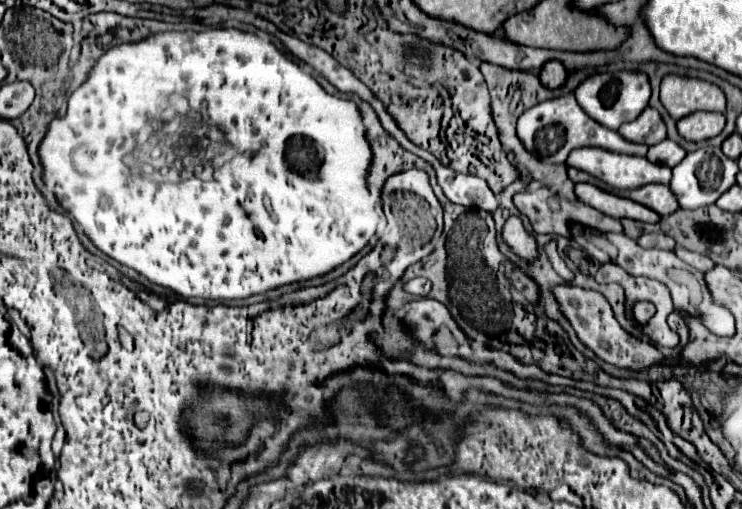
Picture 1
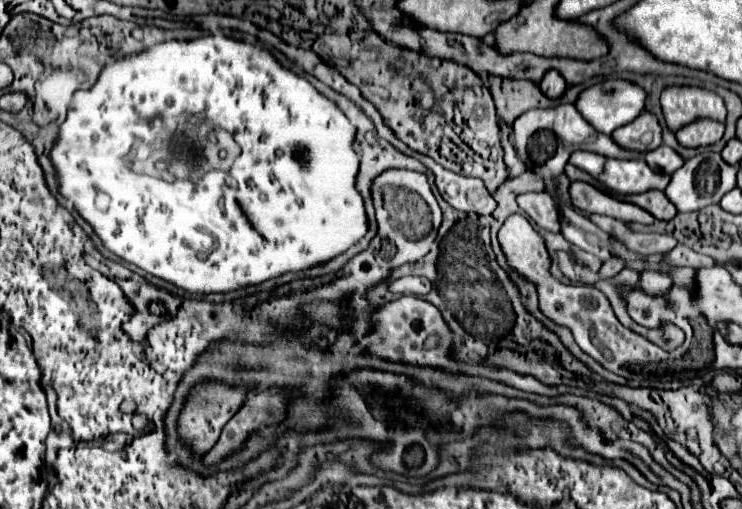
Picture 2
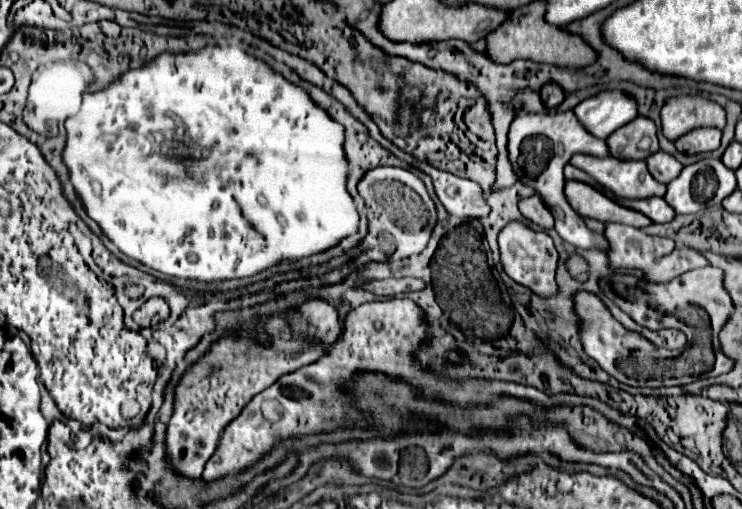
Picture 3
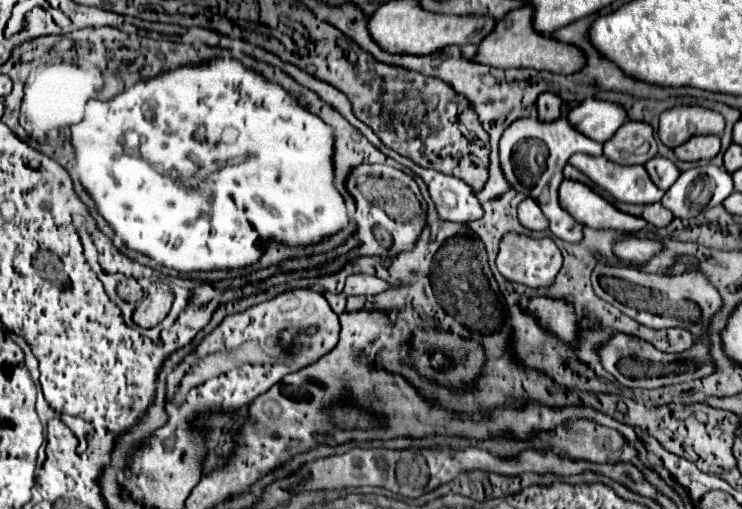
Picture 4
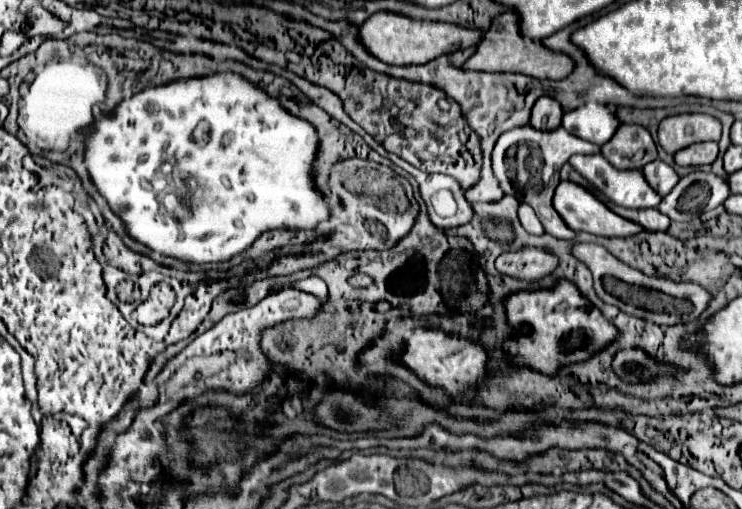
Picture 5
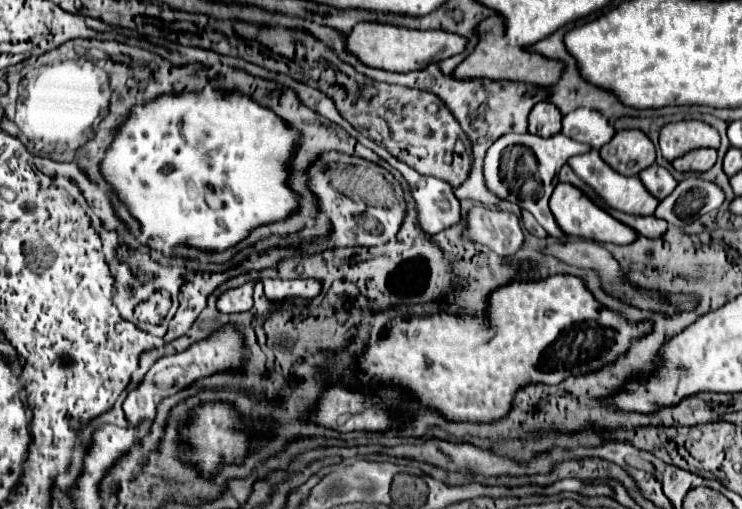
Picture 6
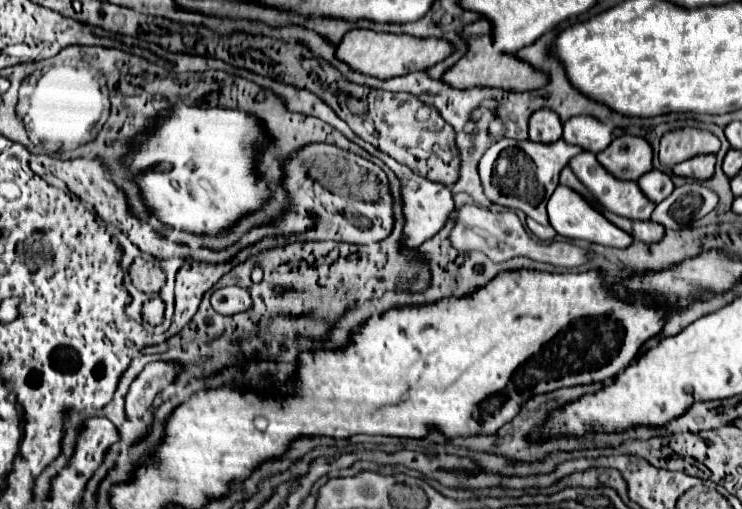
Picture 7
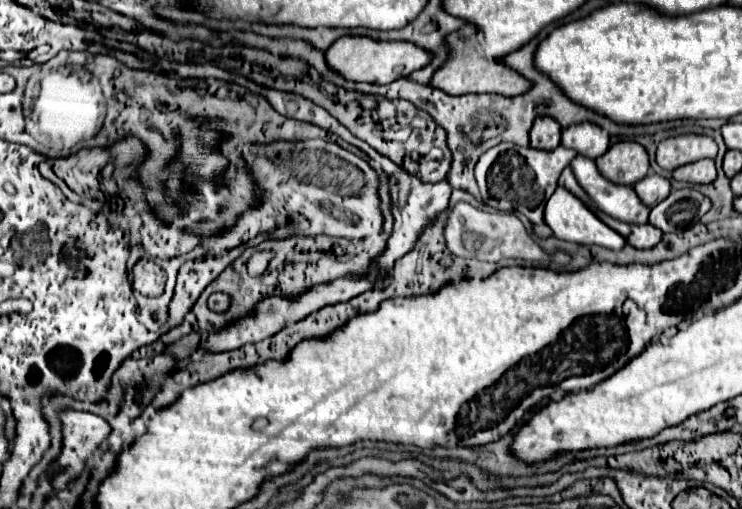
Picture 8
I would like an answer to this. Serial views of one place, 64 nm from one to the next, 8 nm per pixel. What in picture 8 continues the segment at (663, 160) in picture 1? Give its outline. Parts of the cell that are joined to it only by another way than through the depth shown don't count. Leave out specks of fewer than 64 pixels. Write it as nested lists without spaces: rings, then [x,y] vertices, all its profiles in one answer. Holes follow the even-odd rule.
[[[658,174],[646,176],[634,186],[634,192],[640,196],[640,200],[646,206],[656,206],[660,204],[668,194],[670,194],[670,182]]]

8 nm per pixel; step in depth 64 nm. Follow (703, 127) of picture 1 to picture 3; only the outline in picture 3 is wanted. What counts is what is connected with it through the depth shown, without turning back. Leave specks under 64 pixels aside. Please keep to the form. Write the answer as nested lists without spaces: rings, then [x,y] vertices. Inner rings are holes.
[[[698,128],[696,132],[690,132],[688,136],[682,136],[676,140],[678,152],[684,154],[702,154],[702,152],[712,152],[720,146],[722,132],[718,128]]]

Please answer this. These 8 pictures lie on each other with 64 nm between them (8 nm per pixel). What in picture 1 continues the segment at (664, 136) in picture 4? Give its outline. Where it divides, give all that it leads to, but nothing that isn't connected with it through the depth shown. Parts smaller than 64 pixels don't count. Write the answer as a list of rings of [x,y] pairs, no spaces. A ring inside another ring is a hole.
[[[666,76],[660,86],[660,102],[674,120],[690,116],[698,110],[726,112],[726,98],[718,86],[702,80]]]

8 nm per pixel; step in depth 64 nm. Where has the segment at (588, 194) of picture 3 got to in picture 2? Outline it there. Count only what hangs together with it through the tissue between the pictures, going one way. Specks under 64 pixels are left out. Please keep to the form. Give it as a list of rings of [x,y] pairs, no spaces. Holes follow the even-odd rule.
[[[572,182],[570,198],[572,198],[574,208],[580,212],[602,214],[602,216],[610,216],[622,222],[638,222],[638,224],[654,222],[654,216],[648,216],[648,212],[644,212],[642,208],[636,208],[634,204],[628,204],[628,202],[620,202],[586,182]]]

